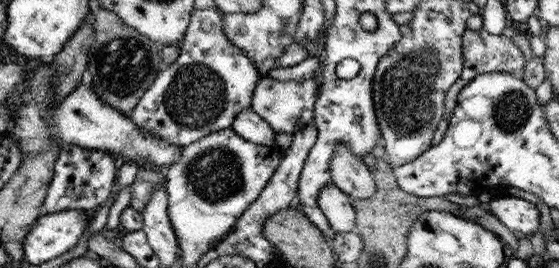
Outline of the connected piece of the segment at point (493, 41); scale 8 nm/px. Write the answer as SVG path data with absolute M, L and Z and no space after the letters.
M481 28L480 30L466 29L462 35L462 60L463 69L460 78L450 86L450 89L446 91L445 101L443 104L444 114L443 119L438 123L436 130L433 134L432 144L434 146L438 144L446 134L454 107L458 102L458 95L460 91L464 89L466 84L474 80L475 76L486 74L487 72L510 72L516 73L522 71L525 63L528 61L524 58L524 54L520 51L520 48L512 41L510 37L496 34L492 36L487 30Z

